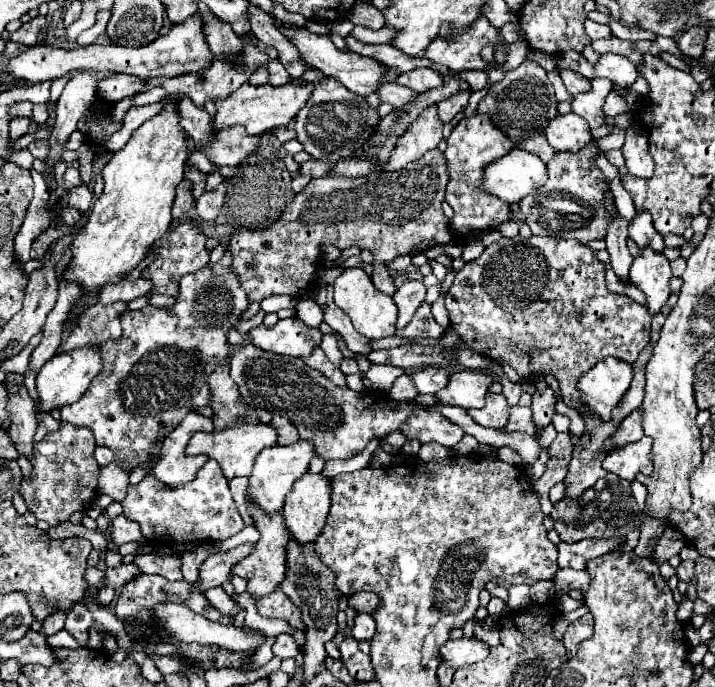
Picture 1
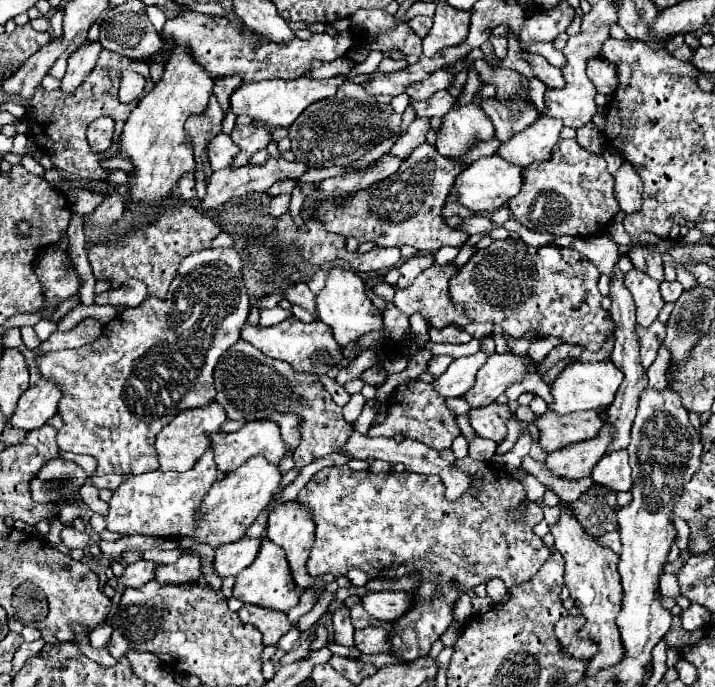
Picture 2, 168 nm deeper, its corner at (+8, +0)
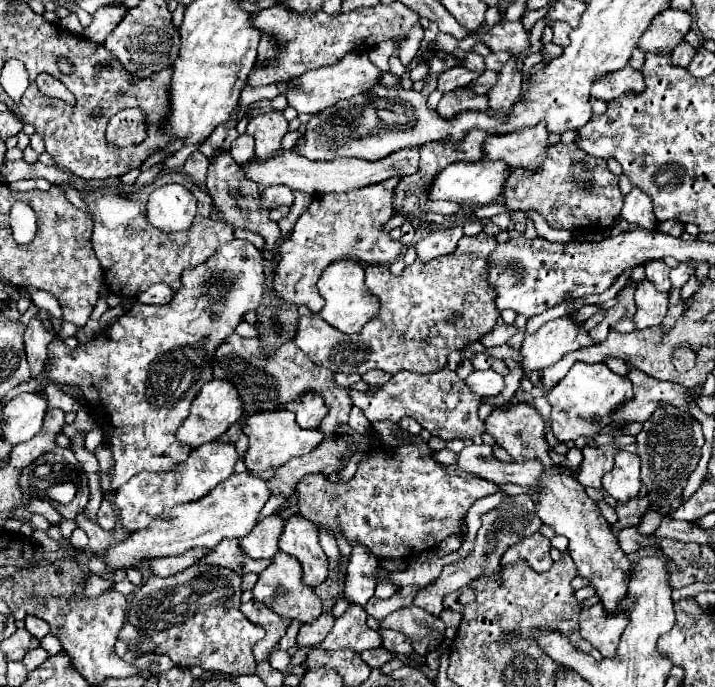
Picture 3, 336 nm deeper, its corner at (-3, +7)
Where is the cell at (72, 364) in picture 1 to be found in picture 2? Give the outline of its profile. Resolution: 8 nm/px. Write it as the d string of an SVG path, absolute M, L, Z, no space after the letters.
M40 378L20 396L18 408L10 424L26 432L40 428L42 424L46 424L48 418L56 414L60 398L62 398L60 386L56 386L56 382L48 382L46 378Z

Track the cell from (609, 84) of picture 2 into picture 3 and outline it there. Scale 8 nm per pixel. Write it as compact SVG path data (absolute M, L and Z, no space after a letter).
M627 65L621 71L609 73L601 81L597 81L593 85L593 89L591 89L591 95L595 99L611 101L611 99L617 99L619 95L627 95L627 91L635 91L635 95L637 95L643 89L645 89L643 75L639 71L635 71L635 69L631 69L631 65Z

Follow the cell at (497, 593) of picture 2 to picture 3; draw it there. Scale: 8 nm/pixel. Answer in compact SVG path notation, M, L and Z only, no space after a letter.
M505 495L503 503L499 507L481 515L481 529L477 531L477 537L475 537L477 543L475 543L473 551L465 559L447 565L435 583L427 585L425 589L421 589L417 593L413 603L431 615L439 615L443 611L443 597L447 593L453 593L453 591L469 585L479 575L491 575L491 573L499 571L501 557L507 551L507 547L519 543L525 537L531 537L533 533L537 533L539 527L541 527L541 519L539 519L539 515L535 511L535 503L531 501L529 495L509 495L509 497Z

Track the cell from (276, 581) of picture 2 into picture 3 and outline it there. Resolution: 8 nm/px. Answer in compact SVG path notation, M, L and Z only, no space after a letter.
M277 553L273 557L273 563L259 575L259 581L253 589L253 599L265 603L271 611L275 611L281 617L287 617L289 621L297 619L301 625L311 623L323 613L323 605L321 605L321 599L313 593L313 589L301 583L301 575L303 571L295 557L287 553Z

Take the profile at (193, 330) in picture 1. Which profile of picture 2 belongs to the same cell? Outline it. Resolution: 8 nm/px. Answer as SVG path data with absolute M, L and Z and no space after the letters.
M208 248L208 250L200 250L200 252L194 252L190 256L184 258L184 262L180 264L180 272L178 276L172 280L170 288L168 288L168 296L166 300L158 300L158 298L146 298L140 306L136 308L124 308L114 320L110 320L104 330L102 330L102 336L92 342L92 344L86 344L86 346L80 346L80 348L74 348L74 350L60 350L60 352L38 352L38 370L44 378L48 380L54 380L62 386L64 390L64 398L60 400L58 404L58 414L62 416L64 420L64 426L58 430L58 446L60 450L64 452L74 452L74 454L90 454L96 458L98 462L98 468L94 470L94 474L90 476L92 478L92 484L96 488L110 488L110 490L116 490L122 482L126 482L130 476L136 476L136 474L144 474L144 472L152 472L152 470L158 470L158 454L156 454L156 448L154 448L154 440L156 440L156 434L168 424L172 422L172 418L182 412L182 410L188 410L188 408L200 408L200 406L208 406L208 402L214 402L216 398L216 388L214 388L214 368L216 368L216 362L220 360L220 356L238 342L240 338L240 330L242 326L246 324L246 318L248 318L248 312L250 312L250 300L248 300L248 294L246 294L246 286L244 286L244 280L242 280L242 274L240 274L240 266L242 266L242 258L240 254L234 250L234 248Z

